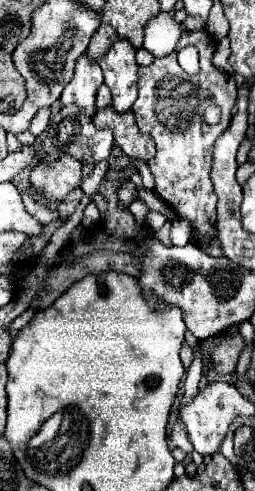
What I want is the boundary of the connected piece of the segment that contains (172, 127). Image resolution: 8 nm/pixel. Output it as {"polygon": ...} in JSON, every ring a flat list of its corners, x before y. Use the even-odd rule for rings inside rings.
{"polygon":[[207,30,183,32,171,54,153,60,151,66,139,66,139,82,137,82,139,98,133,104,133,112,141,132,151,134,157,146,155,158,147,162,155,178,155,192,165,202,169,202,169,206,179,216,191,222,195,234,199,234,195,238,201,250,205,250,211,256,221,256,223,250,219,246,215,230,217,196,213,192,213,182,209,172,213,164,215,142,225,132,225,128,229,128,231,122,231,108,237,102,237,84,233,76,227,76,213,66,211,60,215,46,217,44,213,42],[185,46,195,46,199,50,199,62,201,62,199,74,189,76,177,64,177,54],[209,106,221,108,221,120,217,126,209,126,203,120,203,114]]}

